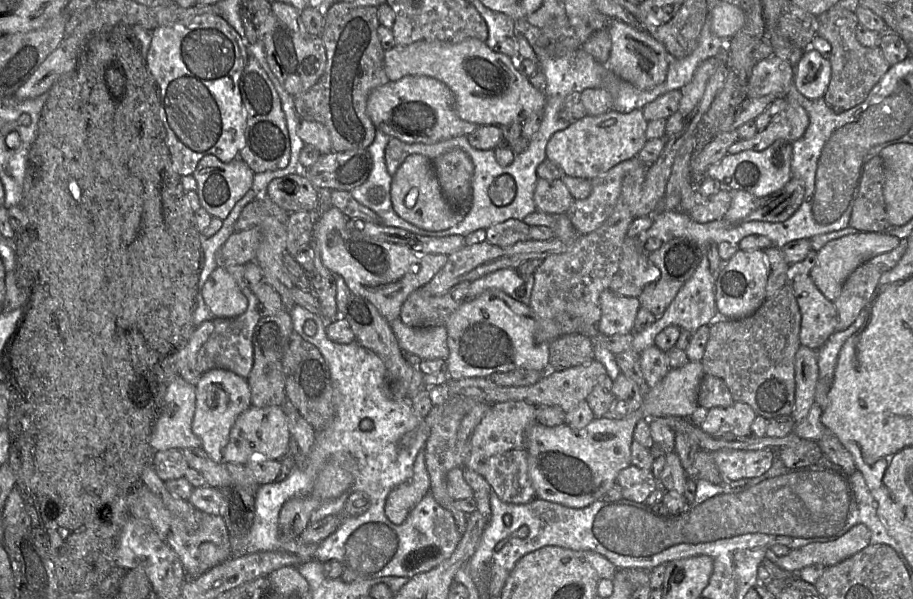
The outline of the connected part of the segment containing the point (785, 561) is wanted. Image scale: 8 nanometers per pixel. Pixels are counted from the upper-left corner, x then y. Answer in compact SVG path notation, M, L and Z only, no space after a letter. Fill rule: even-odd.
M857 524L832 541L810 543L790 550L788 554L777 557L775 564L793 573L810 565L829 567L859 552L869 543L869 529L864 524Z

